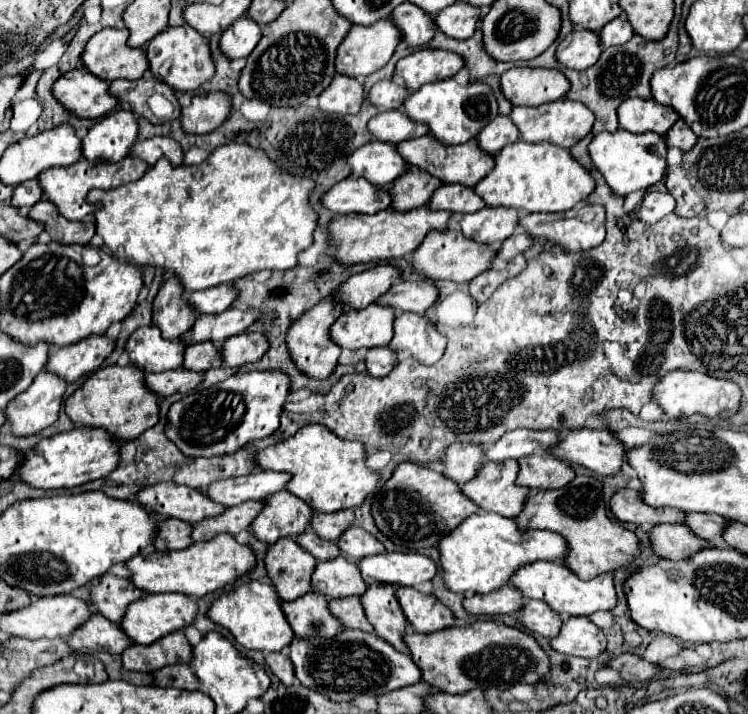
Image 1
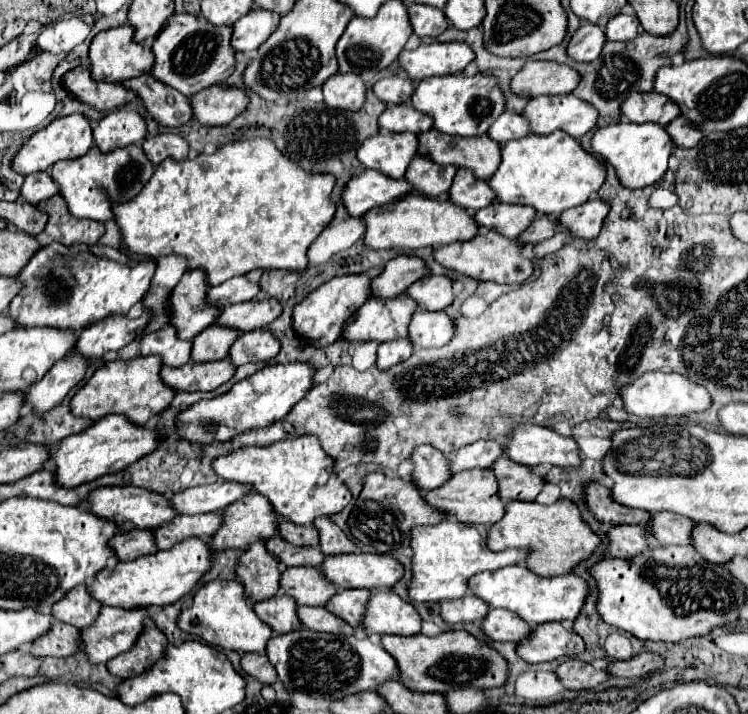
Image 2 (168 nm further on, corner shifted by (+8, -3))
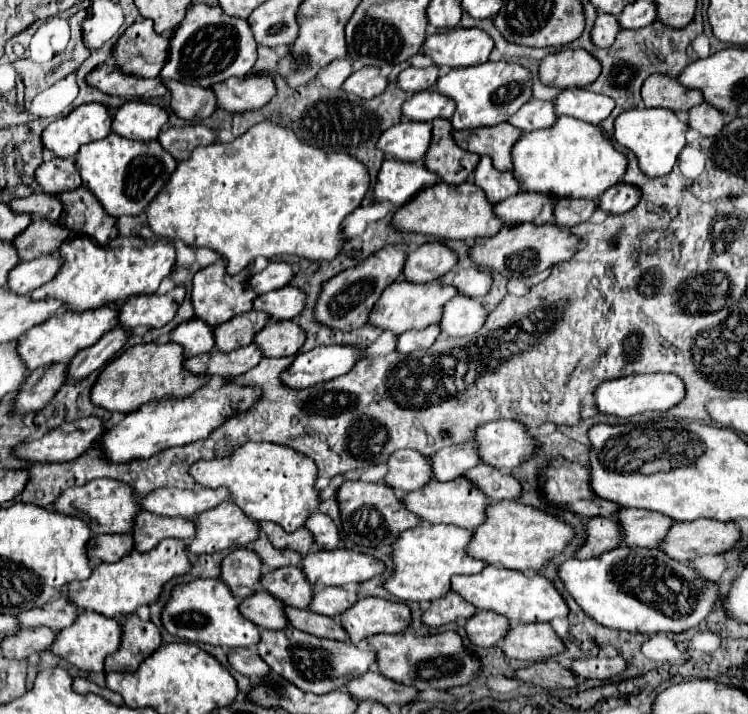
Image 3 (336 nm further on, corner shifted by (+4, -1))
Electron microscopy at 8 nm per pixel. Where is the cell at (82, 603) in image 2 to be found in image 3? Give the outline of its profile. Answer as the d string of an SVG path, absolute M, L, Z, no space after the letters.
M59 596L57 600L45 606L37 606L37 608L21 612L17 620L21 628L47 626L51 630L61 630L61 628L71 626L75 618L77 618L77 608L65 596Z

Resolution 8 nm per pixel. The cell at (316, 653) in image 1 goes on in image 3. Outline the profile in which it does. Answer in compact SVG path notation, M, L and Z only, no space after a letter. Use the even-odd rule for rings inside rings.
M291 626L283 630L261 630L261 640L257 652L265 660L265 664L281 674L285 680L293 682L303 692L325 694L339 690L347 678L361 676L375 666L375 652L371 648L357 648L347 642L335 642L311 636L307 632L299 632ZM353 668L367 668L367 670L353 670Z

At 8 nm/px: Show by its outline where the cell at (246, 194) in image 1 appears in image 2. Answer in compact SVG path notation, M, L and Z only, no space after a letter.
M253 138L223 144L213 154L199 154L193 160L163 160L133 202L113 202L113 214L121 232L121 244L131 254L149 258L167 254L185 256L189 270L205 270L207 284L217 286L233 276L245 276L255 268L305 270L307 248L331 222L335 212L335 206L329 200L333 184L335 178L331 174L309 174L289 162L271 140Z

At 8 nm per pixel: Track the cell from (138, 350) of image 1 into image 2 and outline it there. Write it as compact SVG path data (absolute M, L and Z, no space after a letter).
M173 326L145 334L139 342L141 356L157 354L165 366L185 366L189 362L191 342L179 340Z

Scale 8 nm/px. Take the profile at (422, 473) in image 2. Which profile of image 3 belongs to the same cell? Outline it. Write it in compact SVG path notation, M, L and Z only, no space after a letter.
M397 450L387 460L387 474L383 482L395 490L411 492L417 488L423 488L431 478L431 464L429 458L413 452L413 450Z

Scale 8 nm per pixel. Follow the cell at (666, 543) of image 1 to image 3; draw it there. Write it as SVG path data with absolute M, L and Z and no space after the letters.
M587 518L583 520L585 528L585 544L575 552L575 558L585 560L585 558L595 558L601 556L603 552L609 552L617 546L621 546L621 530L613 518Z

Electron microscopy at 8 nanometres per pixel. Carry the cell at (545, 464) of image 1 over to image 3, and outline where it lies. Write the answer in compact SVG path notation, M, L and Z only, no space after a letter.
M477 464L469 472L465 472L467 480L485 492L487 498L493 502L499 500L517 500L521 496L521 484L511 476L503 474L497 468L489 468L487 464Z

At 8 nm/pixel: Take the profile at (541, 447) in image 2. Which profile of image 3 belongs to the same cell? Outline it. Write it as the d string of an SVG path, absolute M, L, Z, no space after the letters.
M497 420L477 428L473 434L481 462L513 472L523 460L537 452L537 442L525 432L525 426L515 420Z

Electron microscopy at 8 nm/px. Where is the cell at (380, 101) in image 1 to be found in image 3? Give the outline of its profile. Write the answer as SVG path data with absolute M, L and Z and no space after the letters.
M409 66L407 70L403 70L397 78L397 86L409 94L421 92L431 88L437 82L437 66L429 66L429 68L413 68Z

